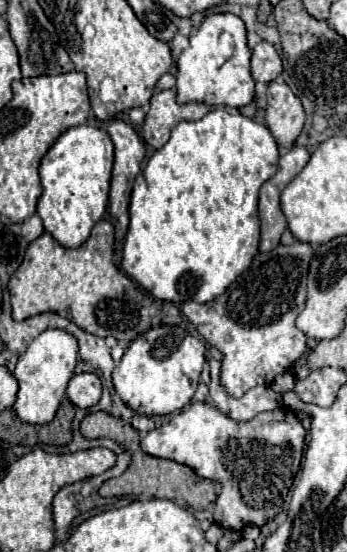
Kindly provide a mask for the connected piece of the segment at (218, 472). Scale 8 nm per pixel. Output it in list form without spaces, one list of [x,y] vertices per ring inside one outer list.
[[[196,402],[172,416],[168,424],[148,432],[142,440],[142,450],[150,456],[186,464],[202,478],[222,482],[214,520],[228,530],[242,530],[248,524],[262,526],[282,510],[284,496],[300,468],[304,436],[304,426],[288,408],[286,412],[276,408],[248,422],[238,422],[208,402]]]

